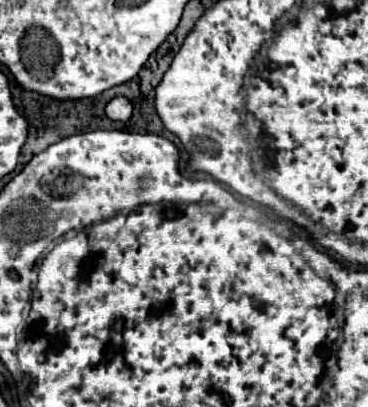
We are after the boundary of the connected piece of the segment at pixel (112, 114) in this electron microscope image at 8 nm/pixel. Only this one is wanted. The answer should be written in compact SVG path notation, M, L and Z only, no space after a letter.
M116 96L106 104L106 116L110 120L120 120L126 122L132 116L132 104L124 96Z

